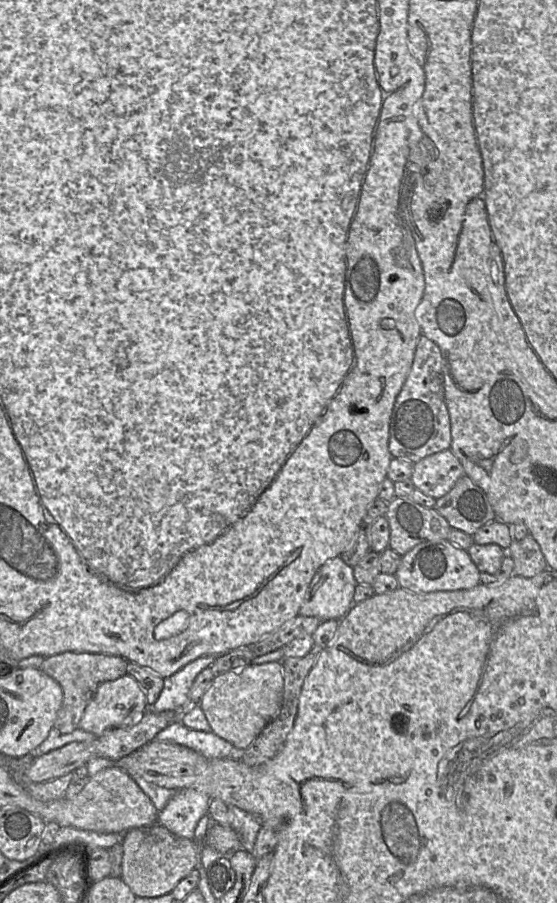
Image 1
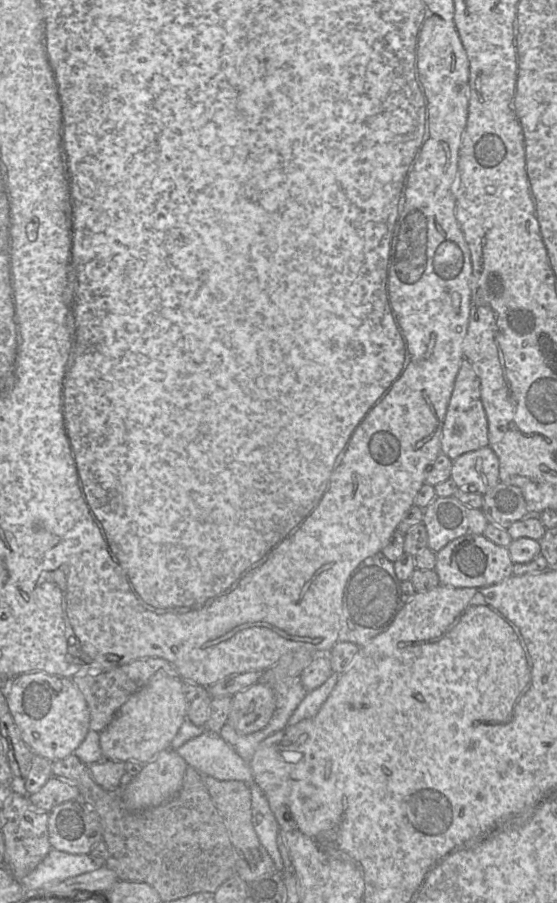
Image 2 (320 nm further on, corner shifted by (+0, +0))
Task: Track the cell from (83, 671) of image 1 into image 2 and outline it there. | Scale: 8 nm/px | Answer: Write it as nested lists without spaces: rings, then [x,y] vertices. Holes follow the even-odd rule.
[[[147,658],[96,673],[78,674],[70,679],[83,694],[90,713],[89,728],[102,732],[128,698],[142,688],[156,673],[180,678],[177,670],[163,658]]]

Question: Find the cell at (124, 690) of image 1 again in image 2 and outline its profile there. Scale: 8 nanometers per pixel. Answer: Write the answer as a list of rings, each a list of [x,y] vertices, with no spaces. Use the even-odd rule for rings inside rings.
[[[156,673],[142,688],[132,694],[115,714],[109,725],[99,733],[99,744],[104,758],[118,762],[145,764],[161,751],[169,749],[181,725],[186,720],[186,700],[183,682],[180,678]]]

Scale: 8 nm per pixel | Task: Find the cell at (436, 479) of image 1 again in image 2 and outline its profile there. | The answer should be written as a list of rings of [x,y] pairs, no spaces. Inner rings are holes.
[[[489,445],[466,452],[452,460],[450,479],[459,490],[483,495],[500,482],[499,459]]]

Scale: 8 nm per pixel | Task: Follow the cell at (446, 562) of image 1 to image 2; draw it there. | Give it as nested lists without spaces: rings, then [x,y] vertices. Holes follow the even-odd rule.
[[[469,534],[452,540],[436,552],[434,570],[440,585],[455,588],[485,587],[513,575],[513,562],[507,547],[491,542],[483,534]]]

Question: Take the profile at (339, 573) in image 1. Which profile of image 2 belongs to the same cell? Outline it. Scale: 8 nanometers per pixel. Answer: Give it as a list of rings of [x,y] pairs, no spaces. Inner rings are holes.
[[[382,553],[363,560],[352,573],[344,592],[338,640],[362,647],[384,631],[404,603],[399,587],[394,563]]]

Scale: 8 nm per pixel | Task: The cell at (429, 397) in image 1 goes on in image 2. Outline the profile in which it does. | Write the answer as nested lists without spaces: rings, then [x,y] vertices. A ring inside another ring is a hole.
[[[463,358],[447,407],[441,434],[441,453],[454,460],[458,456],[489,445],[487,416],[481,399],[480,380],[469,360]]]

